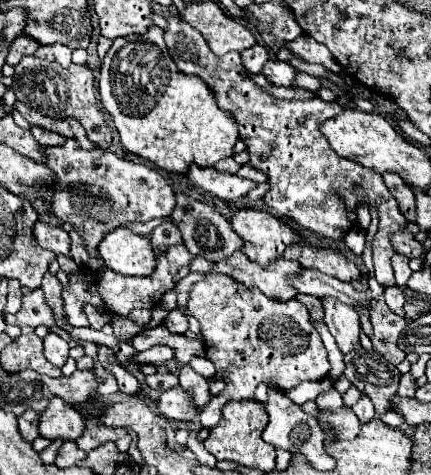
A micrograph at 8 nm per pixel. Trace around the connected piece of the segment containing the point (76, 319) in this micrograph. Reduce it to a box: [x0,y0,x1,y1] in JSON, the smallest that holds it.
[63,250,191,327]

